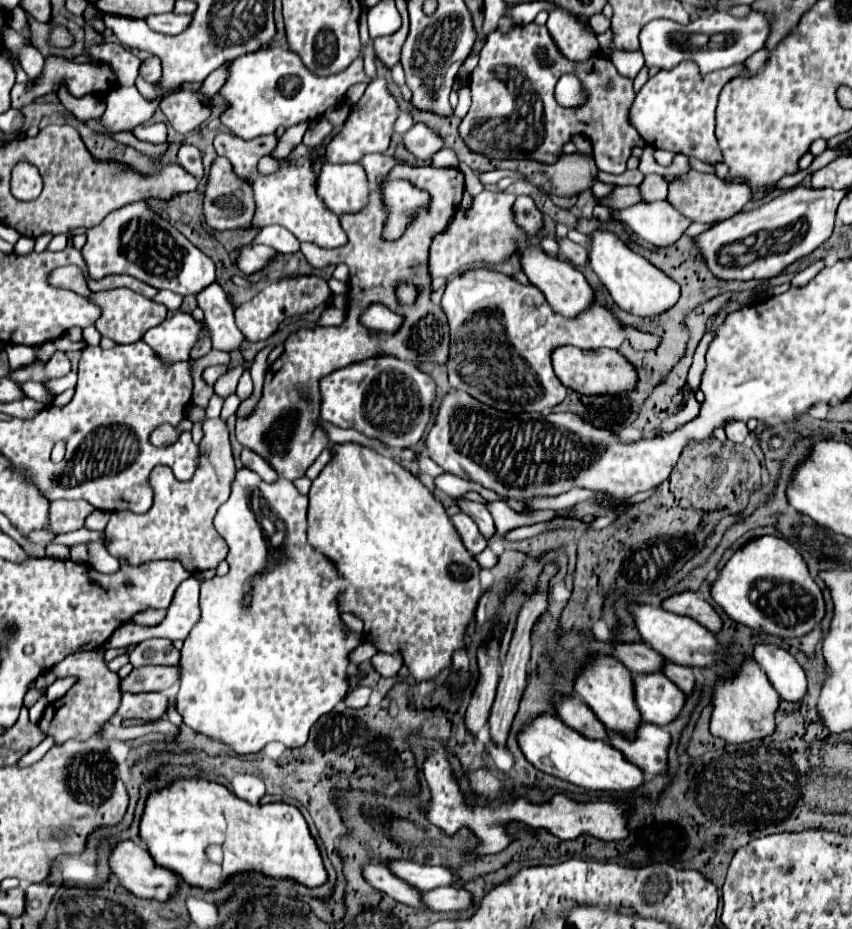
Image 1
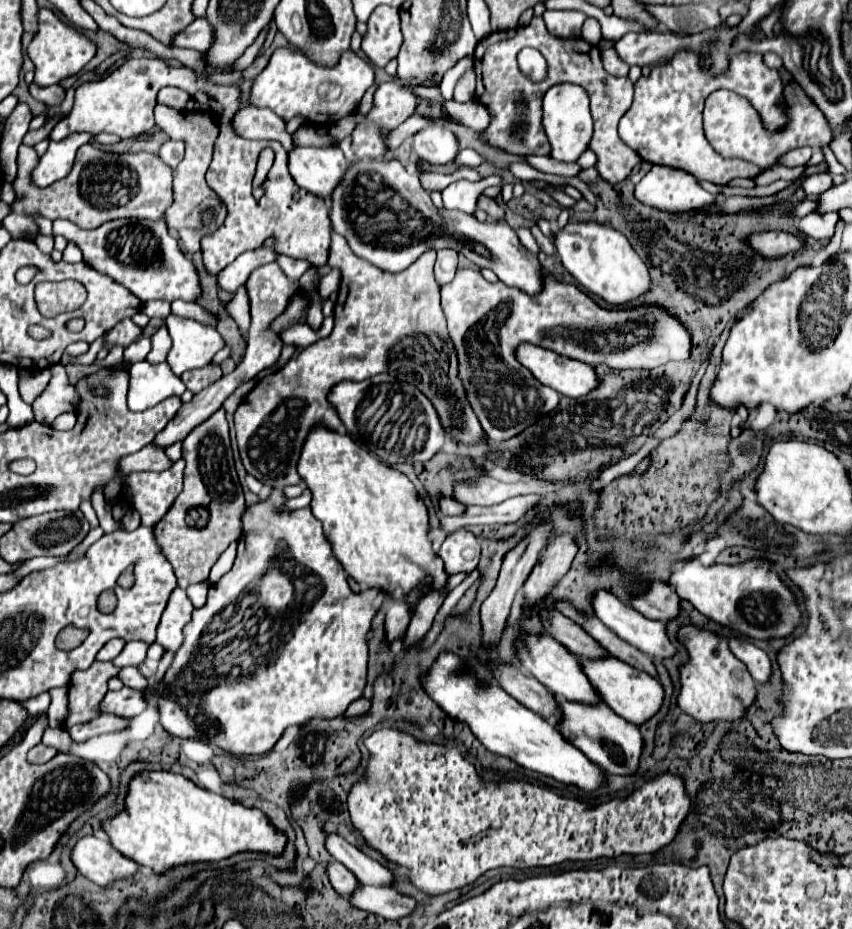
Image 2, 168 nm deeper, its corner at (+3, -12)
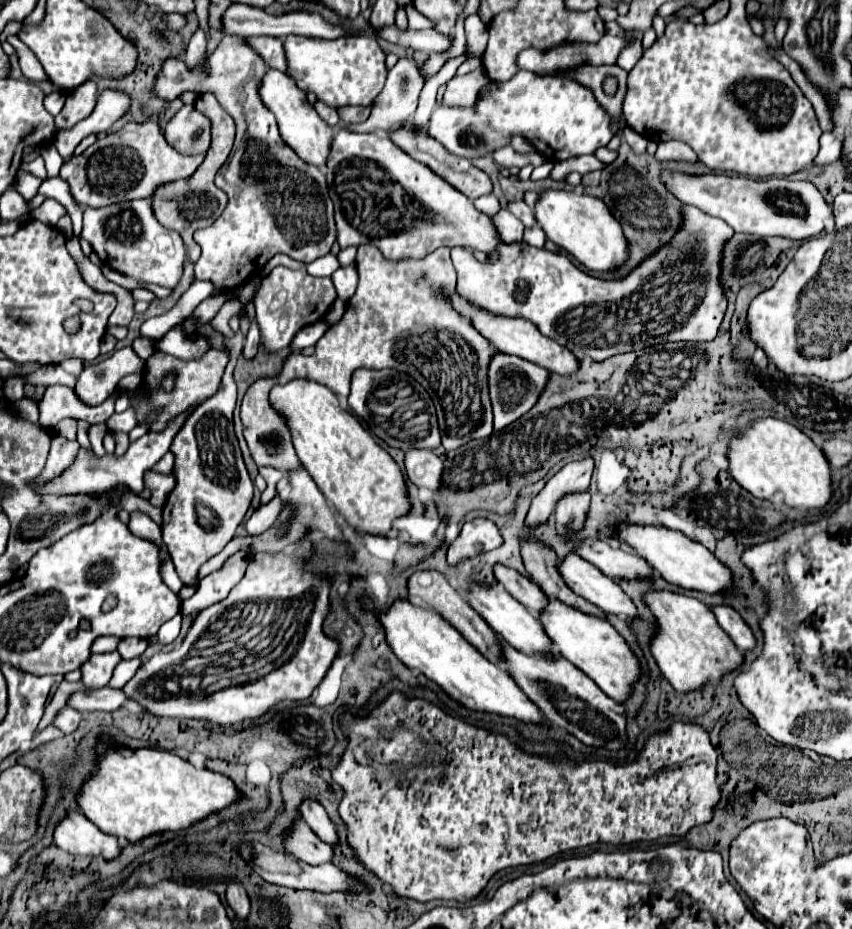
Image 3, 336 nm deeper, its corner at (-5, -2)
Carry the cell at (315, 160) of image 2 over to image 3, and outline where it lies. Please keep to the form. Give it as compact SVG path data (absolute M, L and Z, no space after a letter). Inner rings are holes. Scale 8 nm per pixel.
M267 70L267 74L263 76L263 86L261 86L259 94L263 98L263 104L267 104L267 108L275 114L277 124L279 124L279 132L281 132L283 140L295 150L295 154L311 166L317 166L317 168L327 166L327 160L331 154L331 140L335 136L335 130L319 118L315 108L307 102L305 92L297 88L295 80L291 80L285 72Z

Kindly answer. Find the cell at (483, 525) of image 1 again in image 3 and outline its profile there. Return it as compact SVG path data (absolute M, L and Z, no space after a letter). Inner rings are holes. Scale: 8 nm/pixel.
M407 450L405 452L405 472L409 482L417 486L427 486L433 492L443 488L443 460L431 450Z

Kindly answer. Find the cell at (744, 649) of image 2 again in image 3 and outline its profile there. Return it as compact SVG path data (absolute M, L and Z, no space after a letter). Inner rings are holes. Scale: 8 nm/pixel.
M715 606L713 608L715 618L719 620L719 626L727 632L727 636L735 642L735 646L743 652L749 652L757 646L757 640L753 636L753 630L747 626L747 622L729 606Z

